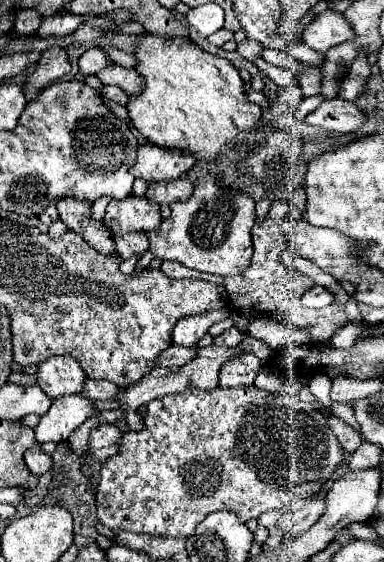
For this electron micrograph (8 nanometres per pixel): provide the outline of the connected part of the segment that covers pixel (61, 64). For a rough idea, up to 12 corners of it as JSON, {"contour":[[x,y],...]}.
{"contour":[[65,48],[45,50],[37,70],[21,84],[33,102],[47,84],[69,74]]}

